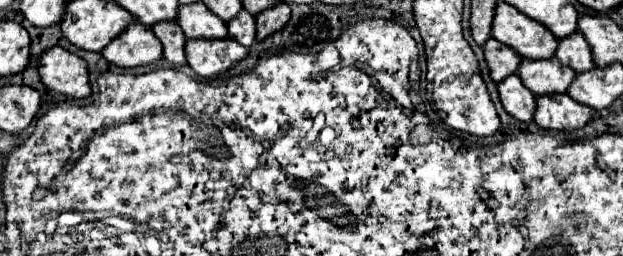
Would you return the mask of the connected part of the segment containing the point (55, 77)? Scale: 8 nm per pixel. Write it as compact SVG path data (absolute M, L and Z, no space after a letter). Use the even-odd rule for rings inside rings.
M53 46L41 54L39 76L41 82L55 92L69 94L73 98L87 98L91 94L85 60L61 46Z

